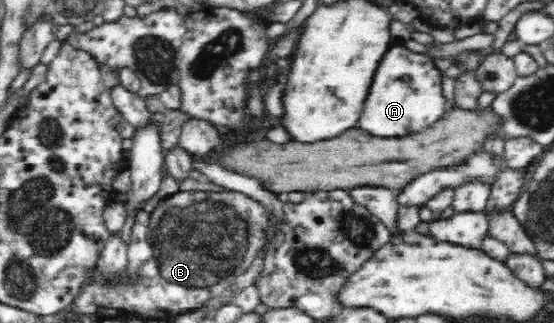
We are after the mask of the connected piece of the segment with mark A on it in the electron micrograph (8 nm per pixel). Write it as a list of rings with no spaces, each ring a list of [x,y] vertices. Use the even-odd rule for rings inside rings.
[[[406,43],[389,44],[375,64],[358,127],[368,134],[396,138],[432,126],[450,109],[442,91],[442,77],[445,77],[444,71],[436,67],[434,57],[421,47]]]

